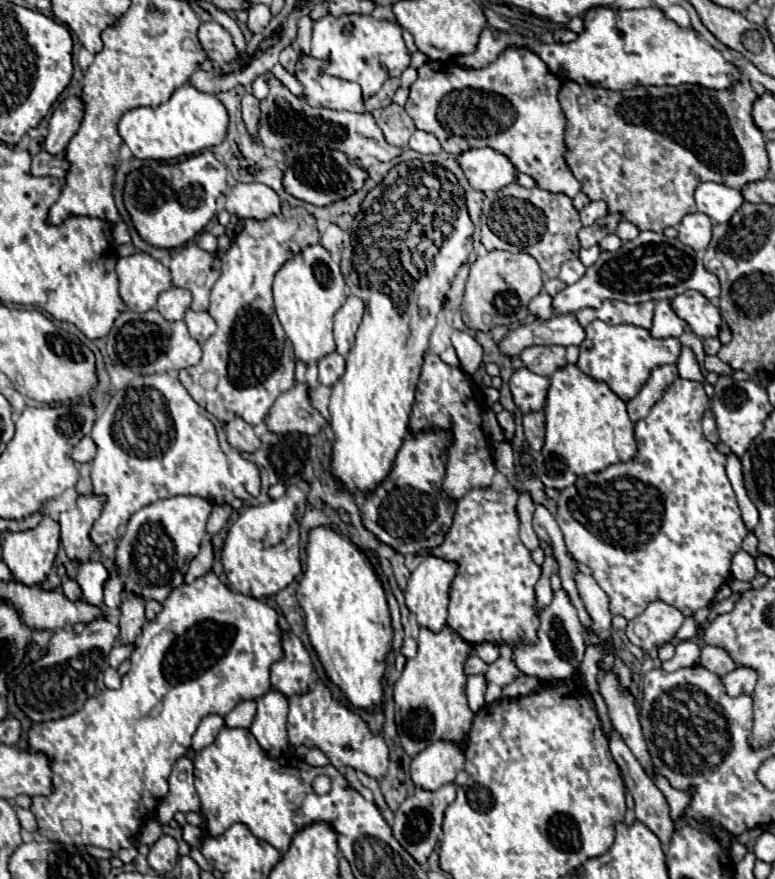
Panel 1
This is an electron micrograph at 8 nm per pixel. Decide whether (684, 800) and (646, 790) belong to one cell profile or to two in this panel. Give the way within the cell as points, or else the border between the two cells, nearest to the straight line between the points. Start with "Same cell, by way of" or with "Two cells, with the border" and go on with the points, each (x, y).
Two cells, with the border (654, 779), (657, 788), (661, 790), (661, 792), (665, 795), (665, 798), (667, 799), (668, 805), (670, 806), (670, 815), (674, 821)

